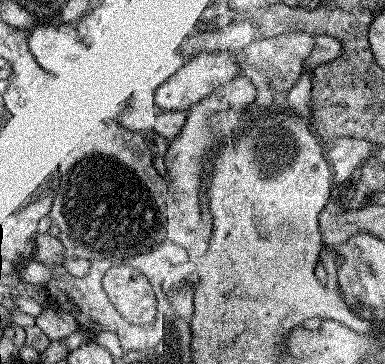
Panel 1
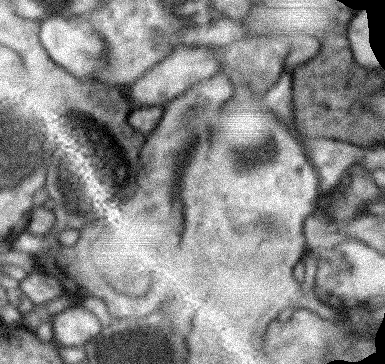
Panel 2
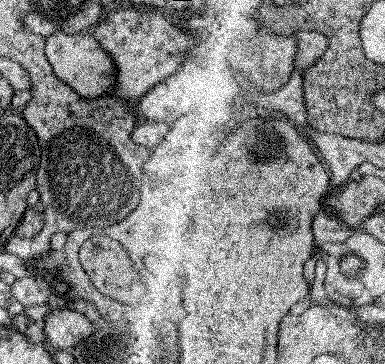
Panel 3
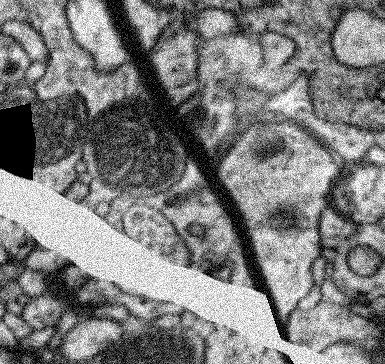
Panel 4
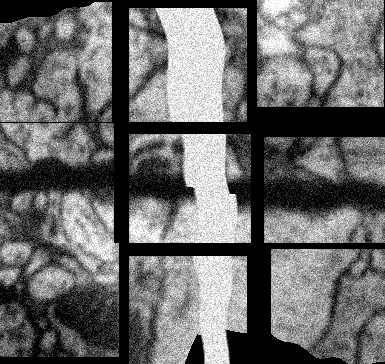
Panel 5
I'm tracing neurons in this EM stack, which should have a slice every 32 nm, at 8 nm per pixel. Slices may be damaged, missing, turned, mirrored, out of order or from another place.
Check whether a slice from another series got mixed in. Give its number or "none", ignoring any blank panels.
none

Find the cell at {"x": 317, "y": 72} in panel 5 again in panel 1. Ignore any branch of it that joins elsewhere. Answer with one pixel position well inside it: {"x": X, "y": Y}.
{"x": 327, "y": 49}

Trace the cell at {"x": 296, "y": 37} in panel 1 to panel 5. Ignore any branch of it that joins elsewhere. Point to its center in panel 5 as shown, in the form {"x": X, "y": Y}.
{"x": 279, "y": 89}

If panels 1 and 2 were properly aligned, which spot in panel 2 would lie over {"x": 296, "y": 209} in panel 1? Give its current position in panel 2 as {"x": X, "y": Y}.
{"x": 277, "y": 210}

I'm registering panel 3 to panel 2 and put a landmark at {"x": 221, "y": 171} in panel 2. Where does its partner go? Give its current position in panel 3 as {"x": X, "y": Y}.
{"x": 230, "y": 167}

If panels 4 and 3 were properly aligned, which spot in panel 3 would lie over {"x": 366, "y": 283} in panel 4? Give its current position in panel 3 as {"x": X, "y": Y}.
{"x": 354, "y": 289}

